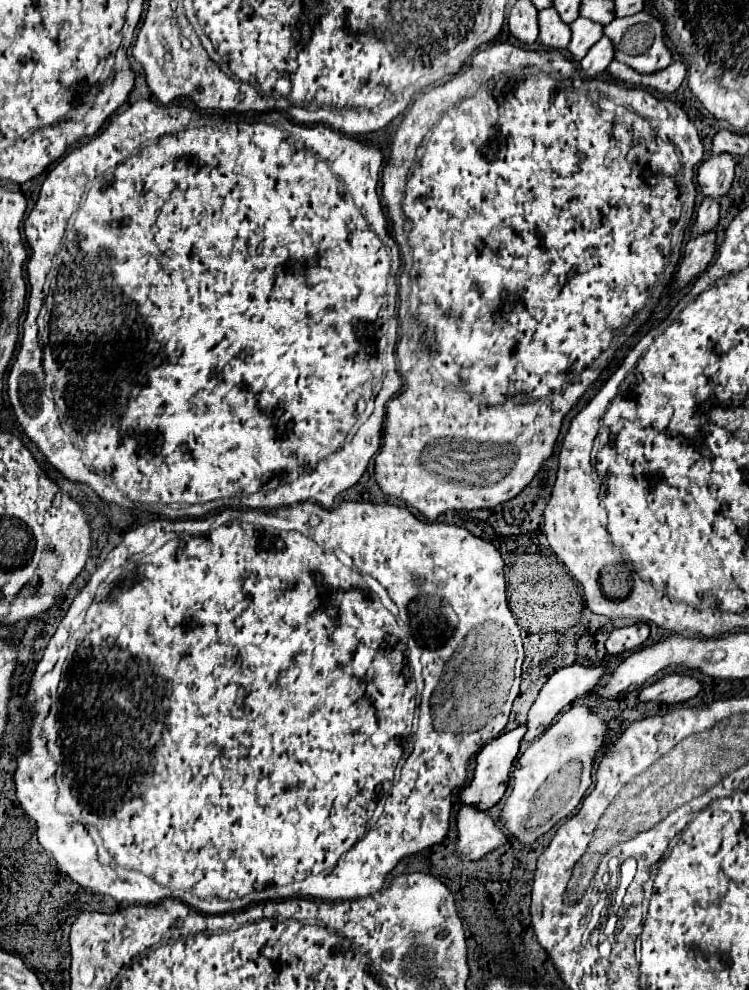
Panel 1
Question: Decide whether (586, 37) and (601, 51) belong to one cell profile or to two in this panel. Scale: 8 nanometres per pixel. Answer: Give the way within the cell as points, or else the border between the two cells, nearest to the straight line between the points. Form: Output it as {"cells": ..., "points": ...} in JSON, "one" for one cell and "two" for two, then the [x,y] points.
{"cells":"two","points":[[577,63],[586,56],[588,50],[602,36],[605,36]]}

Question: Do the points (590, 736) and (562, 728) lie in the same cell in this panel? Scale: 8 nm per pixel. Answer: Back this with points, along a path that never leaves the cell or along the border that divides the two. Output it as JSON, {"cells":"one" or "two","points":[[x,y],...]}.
{"cells":"one","points":[[576,726]]}

